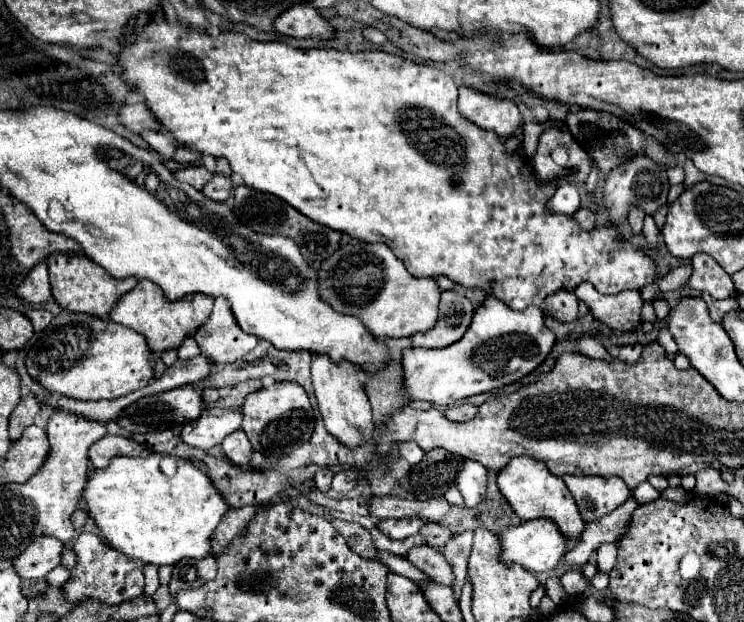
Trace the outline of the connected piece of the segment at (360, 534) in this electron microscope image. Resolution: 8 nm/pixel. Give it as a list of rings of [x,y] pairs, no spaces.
[[[332,518],[332,524],[344,536],[350,550],[354,550],[356,554],[360,554],[362,558],[368,558],[368,560],[376,558],[376,548],[372,546],[372,538],[366,528],[362,528],[360,524],[344,522],[344,520],[336,520],[336,518]]]

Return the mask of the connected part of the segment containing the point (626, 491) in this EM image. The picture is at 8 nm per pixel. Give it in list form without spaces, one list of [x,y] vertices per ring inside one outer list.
[[[572,476],[564,478],[584,522],[598,520],[630,498],[630,488],[616,476]]]

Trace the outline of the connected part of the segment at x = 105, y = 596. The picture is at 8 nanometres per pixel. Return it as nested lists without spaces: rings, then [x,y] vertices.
[[[82,532],[78,534],[72,550],[76,552],[76,566],[70,570],[70,578],[62,586],[62,596],[72,604],[80,604],[84,600],[98,600],[104,604],[122,604],[126,600],[134,600],[144,596],[144,564],[136,560],[128,560],[124,554],[112,550],[98,534]]]

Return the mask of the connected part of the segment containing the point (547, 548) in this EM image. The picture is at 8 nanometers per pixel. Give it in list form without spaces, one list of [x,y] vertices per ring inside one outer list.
[[[548,518],[528,520],[528,522],[522,522],[518,526],[504,528],[496,536],[502,542],[502,554],[500,554],[502,562],[506,562],[506,564],[514,562],[514,564],[520,564],[522,568],[534,570],[534,572],[546,572],[546,570],[556,568],[566,552],[566,536],[560,534],[558,526]]]

